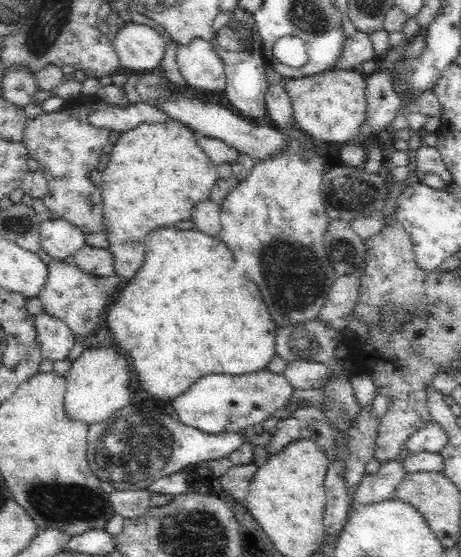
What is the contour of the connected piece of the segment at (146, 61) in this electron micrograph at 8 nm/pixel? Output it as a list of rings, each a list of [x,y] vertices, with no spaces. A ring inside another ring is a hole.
[[[126,24],[111,38],[122,70],[153,69],[160,65],[165,55],[164,37],[147,25]]]

